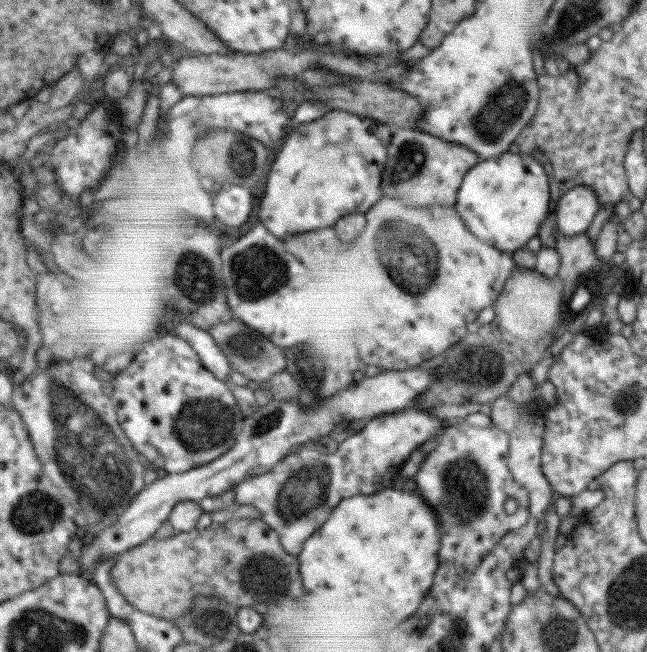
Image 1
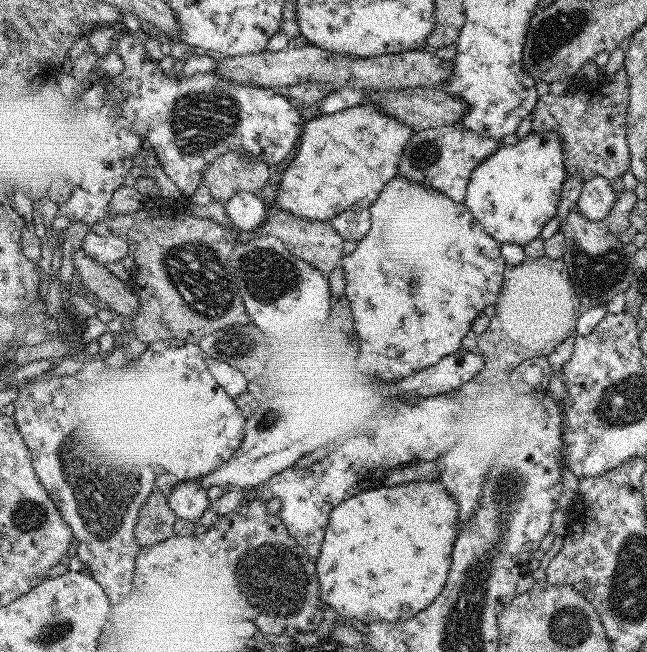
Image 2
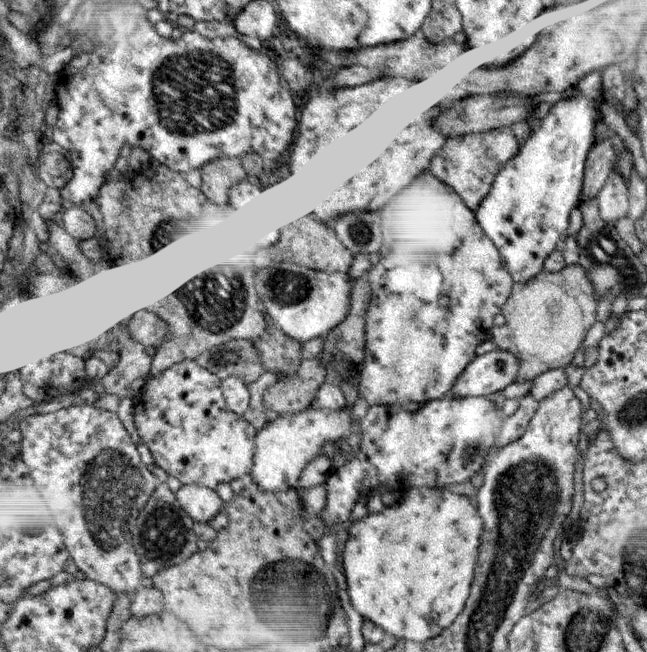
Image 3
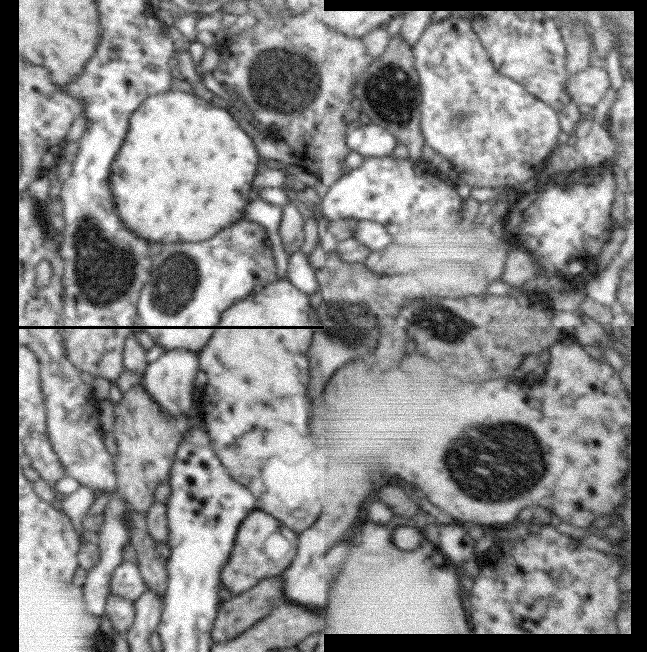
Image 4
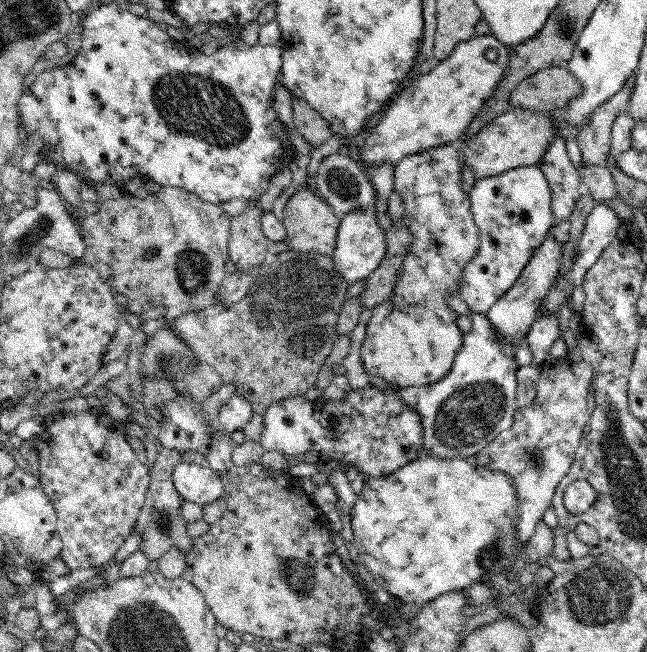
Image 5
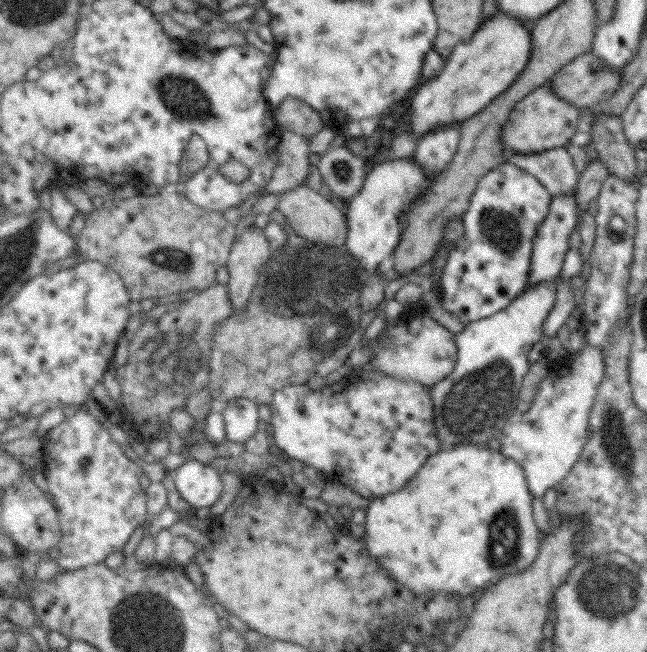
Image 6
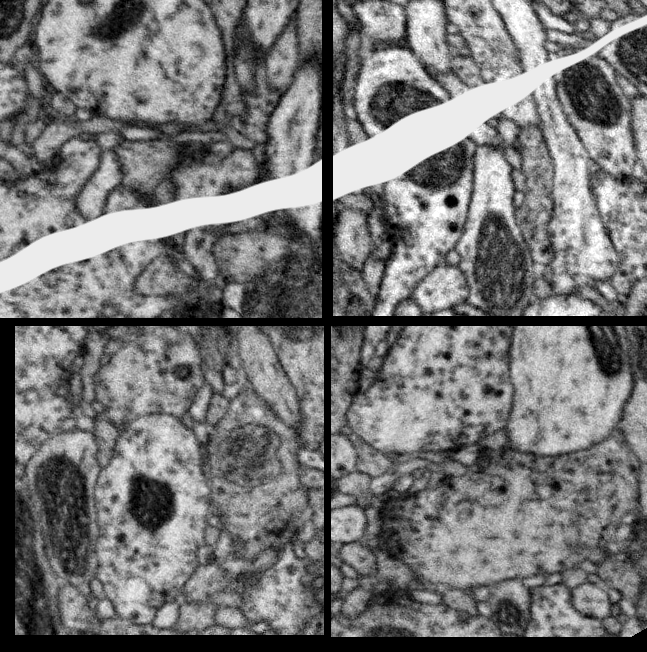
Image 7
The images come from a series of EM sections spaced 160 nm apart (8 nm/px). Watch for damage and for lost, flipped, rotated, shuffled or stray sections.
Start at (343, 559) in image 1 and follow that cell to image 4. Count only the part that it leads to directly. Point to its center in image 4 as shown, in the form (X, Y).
(181, 173)

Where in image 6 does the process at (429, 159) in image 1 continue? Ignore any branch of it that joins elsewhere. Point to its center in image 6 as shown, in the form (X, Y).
(544, 121)

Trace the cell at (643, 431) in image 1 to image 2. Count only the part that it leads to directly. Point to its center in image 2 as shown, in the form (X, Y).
(624, 400)

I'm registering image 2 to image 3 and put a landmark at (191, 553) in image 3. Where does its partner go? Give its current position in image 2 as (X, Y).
(184, 540)

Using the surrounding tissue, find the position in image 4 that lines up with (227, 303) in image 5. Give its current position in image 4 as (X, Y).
(408, 323)

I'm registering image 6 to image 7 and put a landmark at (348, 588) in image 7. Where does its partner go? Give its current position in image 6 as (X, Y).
(160, 544)

